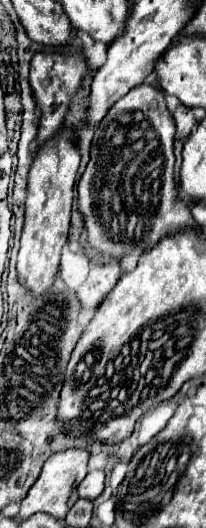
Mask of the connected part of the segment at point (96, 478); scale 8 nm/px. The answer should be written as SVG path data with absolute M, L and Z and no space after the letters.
M93 470L81 480L81 484L77 486L77 494L79 494L79 498L95 500L103 492L103 484L105 484L105 472Z

